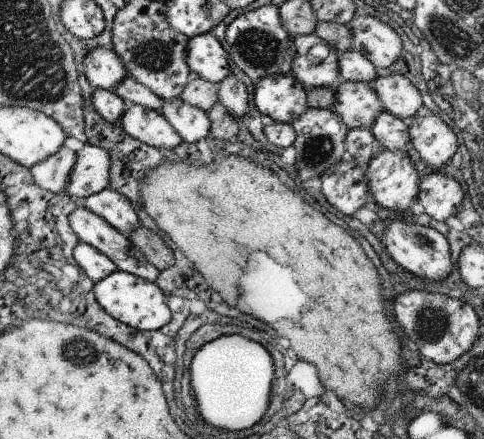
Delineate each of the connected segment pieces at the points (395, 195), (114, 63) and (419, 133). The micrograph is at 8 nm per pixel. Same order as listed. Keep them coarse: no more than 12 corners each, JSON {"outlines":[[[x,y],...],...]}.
{"outlines":[[[401,150],[377,152],[365,186],[377,210],[407,212],[417,172]],[[113,50],[85,54],[83,72],[93,90],[113,90],[127,76]],[[437,114],[407,120],[409,142],[427,166],[451,164],[455,134]]]}

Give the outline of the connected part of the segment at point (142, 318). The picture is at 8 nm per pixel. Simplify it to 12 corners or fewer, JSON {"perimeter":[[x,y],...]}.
{"perimeter":[[115,270],[93,288],[111,318],[141,332],[169,322],[155,282]]}

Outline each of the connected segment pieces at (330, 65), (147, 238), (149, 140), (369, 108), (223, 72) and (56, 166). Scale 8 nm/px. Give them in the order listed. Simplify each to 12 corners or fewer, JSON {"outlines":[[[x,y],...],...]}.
{"outlines":[[[315,32],[291,40],[291,76],[305,90],[331,88],[337,50]],[[139,226],[129,240],[159,272],[173,264],[157,234]],[[129,104],[117,124],[165,154],[183,142],[161,112]],[[369,84],[333,88],[329,110],[349,130],[369,128],[383,104]],[[211,32],[187,42],[191,76],[213,84],[231,74],[227,50]],[[69,146],[29,168],[51,194],[65,192],[77,154]]]}

